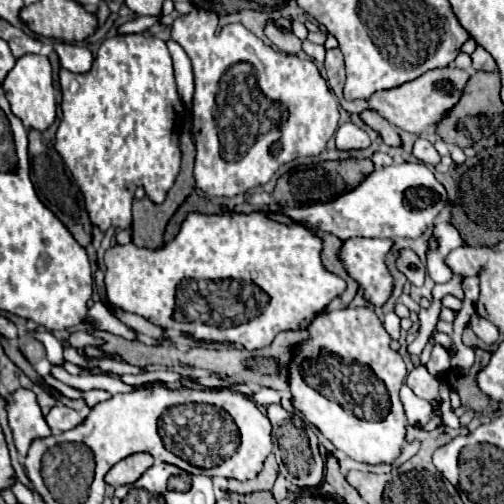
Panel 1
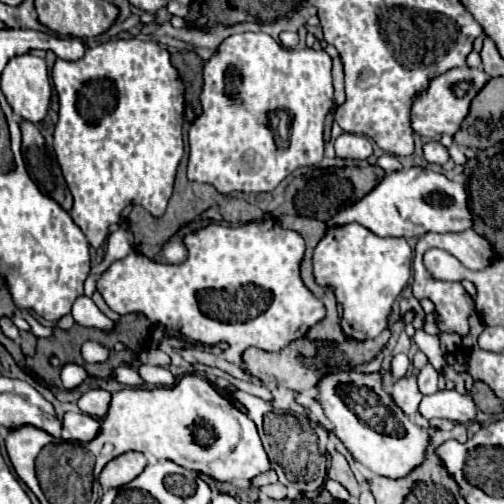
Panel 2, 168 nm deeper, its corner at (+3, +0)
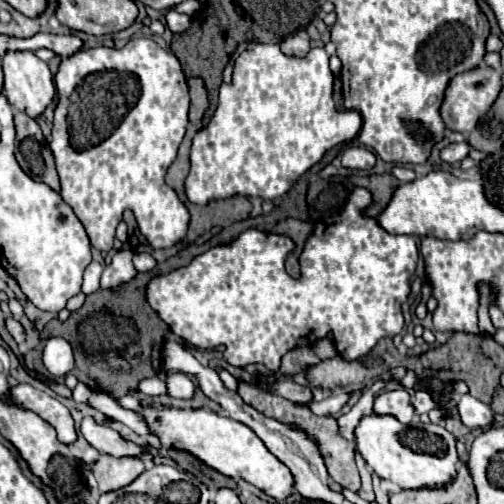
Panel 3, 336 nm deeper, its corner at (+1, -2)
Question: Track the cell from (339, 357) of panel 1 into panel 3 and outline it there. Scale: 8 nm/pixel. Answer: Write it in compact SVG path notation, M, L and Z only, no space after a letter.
M364 415L354 429L356 449L364 457L364 461L374 469L378 477L382 477L384 489L399 492L402 489L418 489L418 487L442 487L456 475L456 439L450 431L440 425L424 425L418 423L418 431L410 425L400 423L392 415Z

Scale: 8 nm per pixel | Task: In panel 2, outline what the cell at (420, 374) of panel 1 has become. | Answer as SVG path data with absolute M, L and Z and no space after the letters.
M402 377L400 381L394 383L390 395L394 397L394 403L406 413L406 415L414 415L418 411L422 393L418 391L416 385L416 377Z

